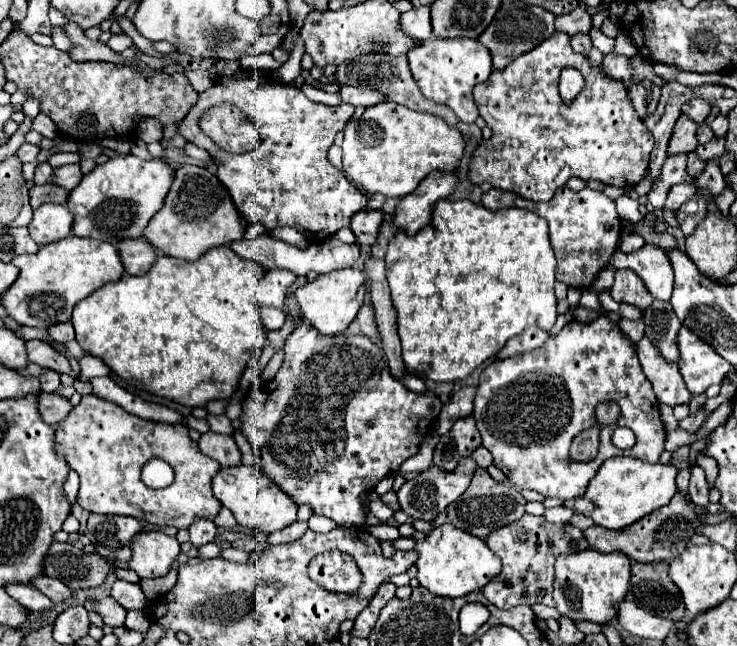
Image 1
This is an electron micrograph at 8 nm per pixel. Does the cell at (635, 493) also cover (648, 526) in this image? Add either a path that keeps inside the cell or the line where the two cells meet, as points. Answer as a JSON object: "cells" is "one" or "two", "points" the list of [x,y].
{"cells":"two","points":[[620,529],[628,528],[629,525],[640,521],[643,517],[657,512],[657,509],[665,508],[665,505],[669,503]]}

